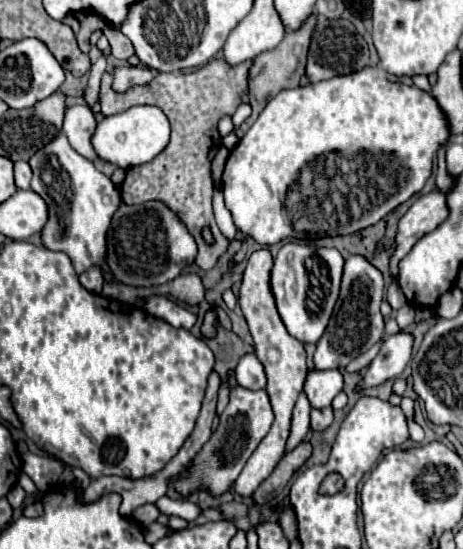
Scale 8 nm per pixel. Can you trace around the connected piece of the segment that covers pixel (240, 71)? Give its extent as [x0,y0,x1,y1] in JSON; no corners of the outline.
[100,59,254,269]

